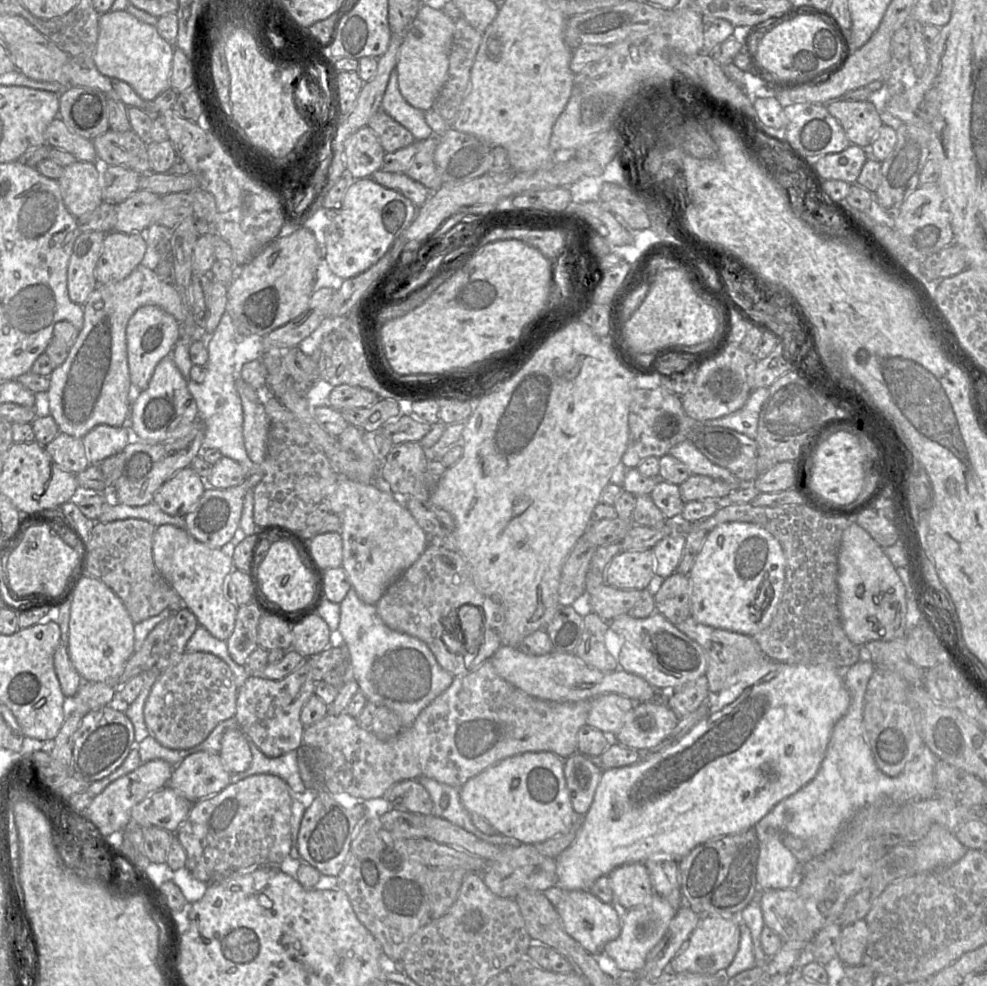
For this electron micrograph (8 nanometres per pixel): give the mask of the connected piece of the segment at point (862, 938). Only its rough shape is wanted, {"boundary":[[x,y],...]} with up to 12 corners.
{"boundary":[[865,919],[843,927],[837,957],[860,965],[867,940]]}

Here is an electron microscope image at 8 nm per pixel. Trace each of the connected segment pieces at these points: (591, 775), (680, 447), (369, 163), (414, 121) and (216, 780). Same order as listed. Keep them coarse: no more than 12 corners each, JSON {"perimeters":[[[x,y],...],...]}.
{"perimeters":[[[576,752],[562,759],[570,802],[583,817],[603,770]],[[690,441],[667,454],[684,463],[690,475],[722,479],[736,490],[742,483],[713,464]],[[374,131],[346,141],[346,176],[371,177],[385,153]],[[396,68],[381,109],[409,130],[416,141],[433,135],[425,111],[401,95]],[[219,754],[174,766],[167,786],[196,803],[228,786]]]}

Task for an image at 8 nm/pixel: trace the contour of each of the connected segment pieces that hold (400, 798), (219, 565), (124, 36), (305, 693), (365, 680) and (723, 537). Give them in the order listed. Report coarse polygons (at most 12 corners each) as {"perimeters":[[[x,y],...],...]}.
{"perimeters":[[[417,779],[394,784],[383,797],[399,810],[433,815]],[[173,525],[153,560],[198,624],[226,641],[238,606],[223,594],[232,549]],[[126,10],[100,14],[93,60],[146,102],[170,87],[174,45]],[[308,659],[281,680],[250,672],[238,726],[269,758],[297,750],[316,684]],[[352,587],[338,631],[367,700],[410,728],[454,676]],[[764,528],[707,533],[696,622],[752,637],[777,612],[784,552]]]}

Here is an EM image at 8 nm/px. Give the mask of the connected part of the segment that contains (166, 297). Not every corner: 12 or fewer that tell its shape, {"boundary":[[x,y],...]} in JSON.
{"boundary":[[142,263],[97,285],[49,376],[50,415],[83,438],[127,425],[126,327],[158,306],[185,320],[175,286]]}

